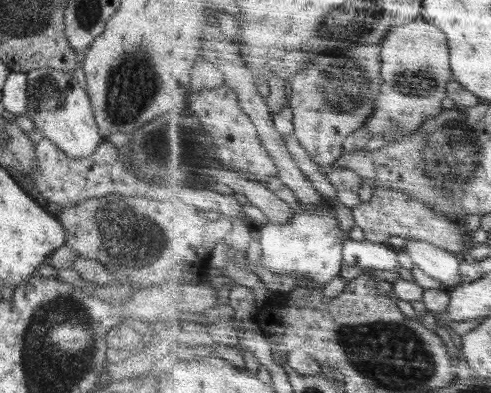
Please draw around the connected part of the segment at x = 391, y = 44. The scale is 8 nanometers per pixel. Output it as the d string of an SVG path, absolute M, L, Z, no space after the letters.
M423 17L389 32L382 45L382 77L385 82L382 95L377 98L378 110L364 124L364 128L371 132L372 137L392 144L420 130L430 118L447 110L443 108L443 100L447 100L447 92L451 92L455 76L451 70L447 34Z

